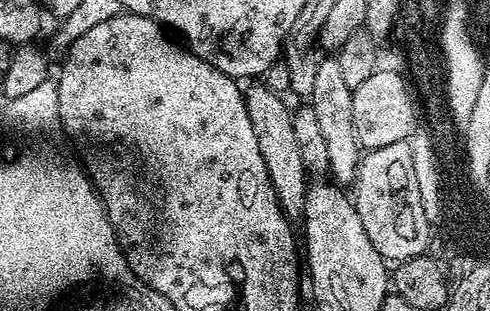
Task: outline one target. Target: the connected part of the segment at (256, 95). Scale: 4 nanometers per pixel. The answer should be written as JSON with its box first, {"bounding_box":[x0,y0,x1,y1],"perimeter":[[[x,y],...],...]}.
{"bounding_box":[244,83,310,219],"perimeter":[[[263,83],[249,85],[252,86],[246,89],[244,102],[250,115],[250,123],[254,126],[254,135],[258,138],[258,151],[262,151],[262,159],[266,162],[266,175],[270,175],[270,181],[278,195],[278,203],[286,216],[290,219],[303,218],[310,178],[302,163],[302,155],[298,152],[292,122],[293,110],[288,109],[281,94],[272,92],[267,85]]]}

